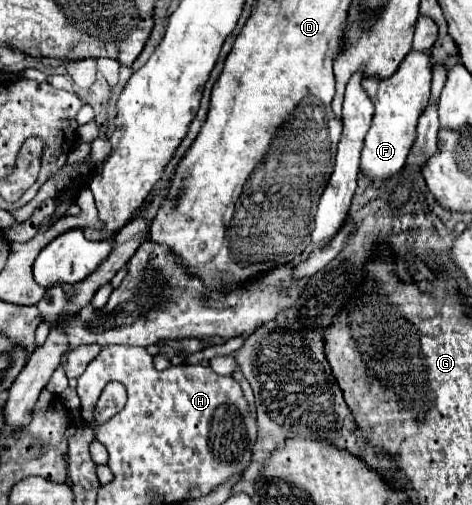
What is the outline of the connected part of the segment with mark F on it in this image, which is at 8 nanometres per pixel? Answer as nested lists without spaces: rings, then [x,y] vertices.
[[[409,52],[399,64],[397,72],[387,80],[363,80],[363,88],[375,106],[373,122],[365,138],[361,154],[361,172],[371,182],[385,182],[401,172],[407,162],[411,144],[415,140],[415,124],[427,108],[429,86],[431,86],[431,64],[429,52]]]

